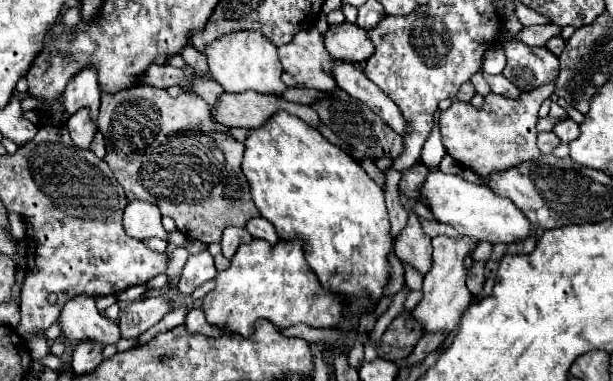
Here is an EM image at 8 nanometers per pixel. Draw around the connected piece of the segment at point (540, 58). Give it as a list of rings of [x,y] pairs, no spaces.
[[[510,40],[504,44],[508,64],[504,76],[522,92],[538,88],[556,80],[558,58],[548,48],[530,48],[520,40]]]

